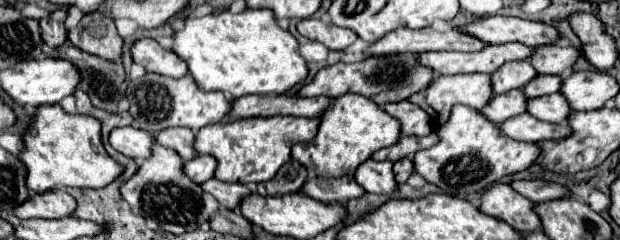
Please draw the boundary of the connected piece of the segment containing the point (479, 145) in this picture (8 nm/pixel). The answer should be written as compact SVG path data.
M455 105L451 119L437 131L441 135L441 141L435 147L415 153L415 171L423 175L425 181L439 185L443 193L457 197L481 193L497 183L501 177L529 169L537 161L541 151L537 143L521 143L505 137L499 125L465 105Z

